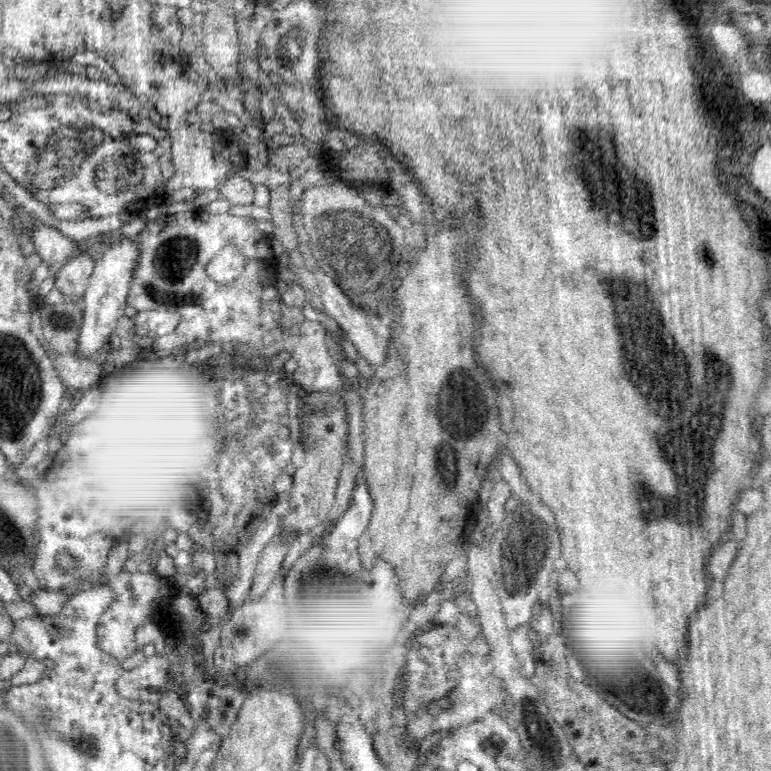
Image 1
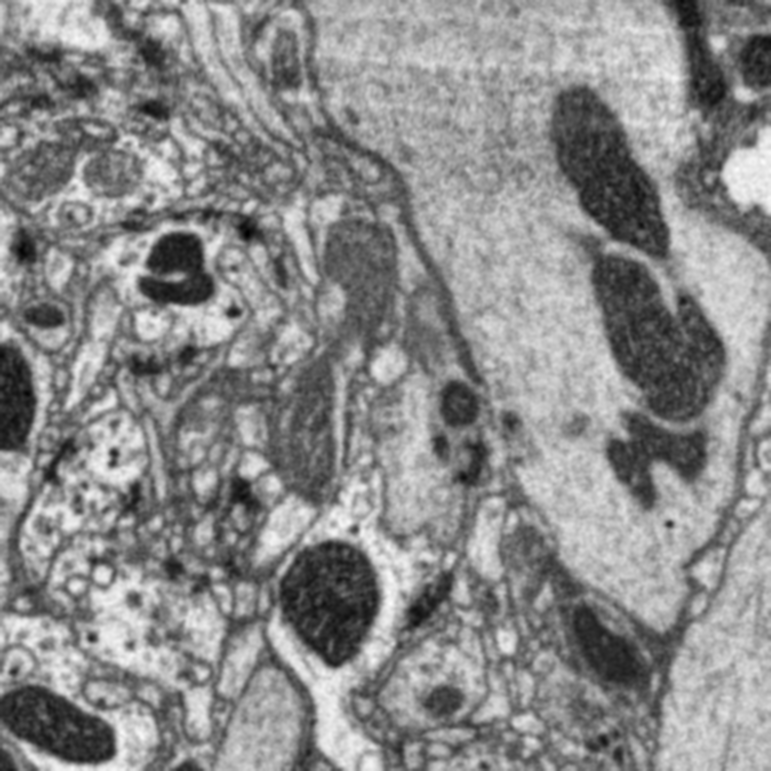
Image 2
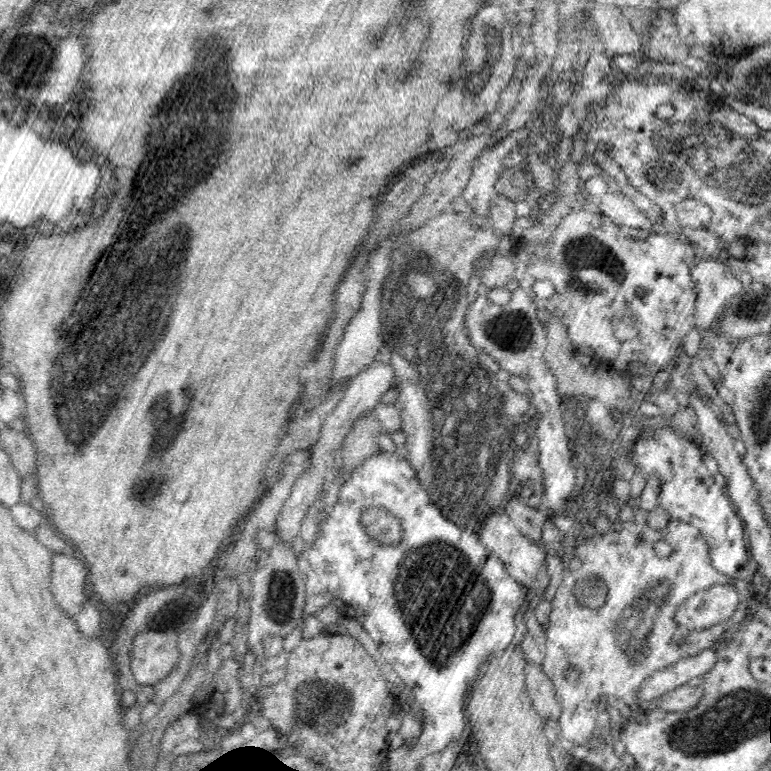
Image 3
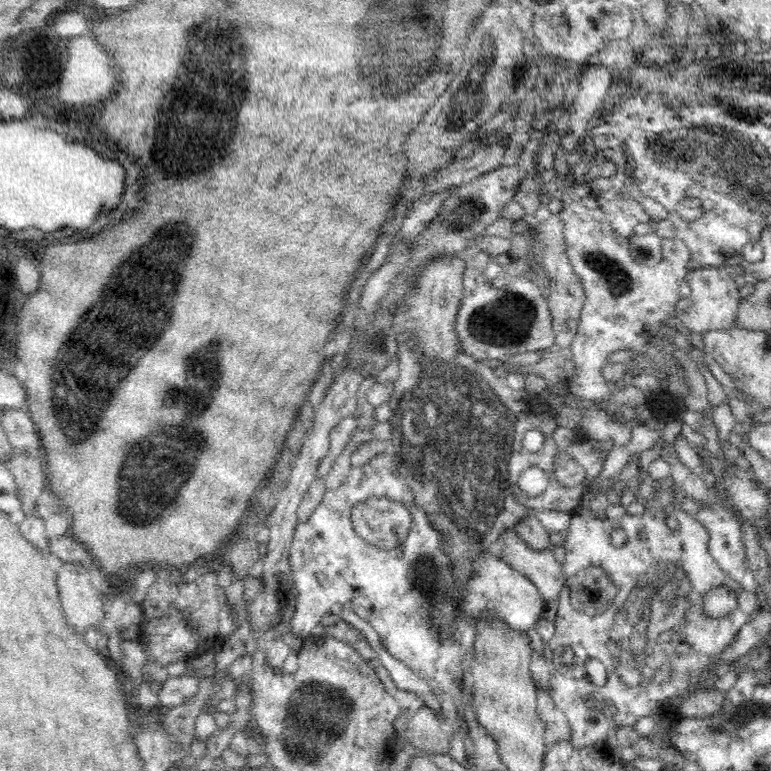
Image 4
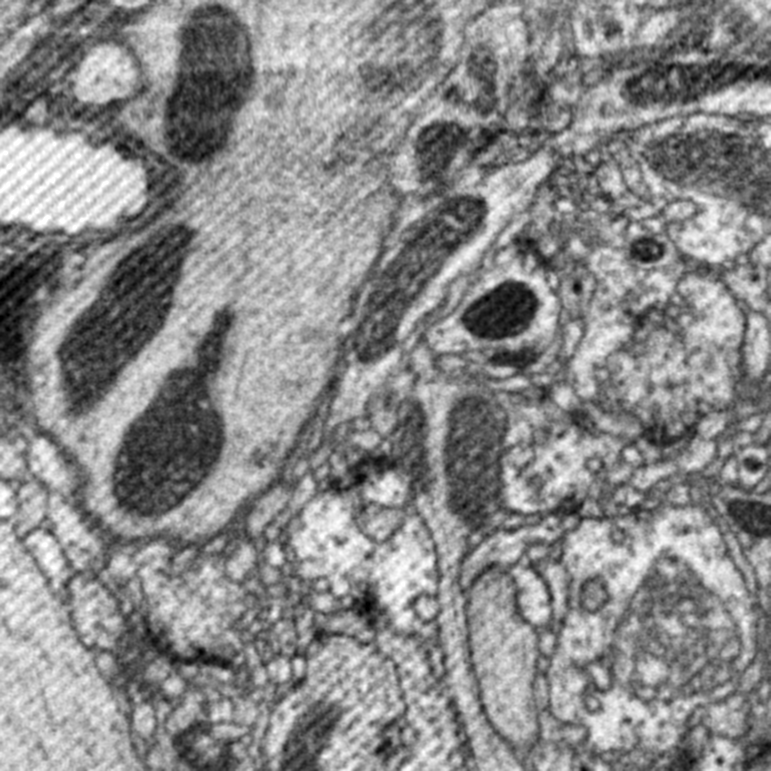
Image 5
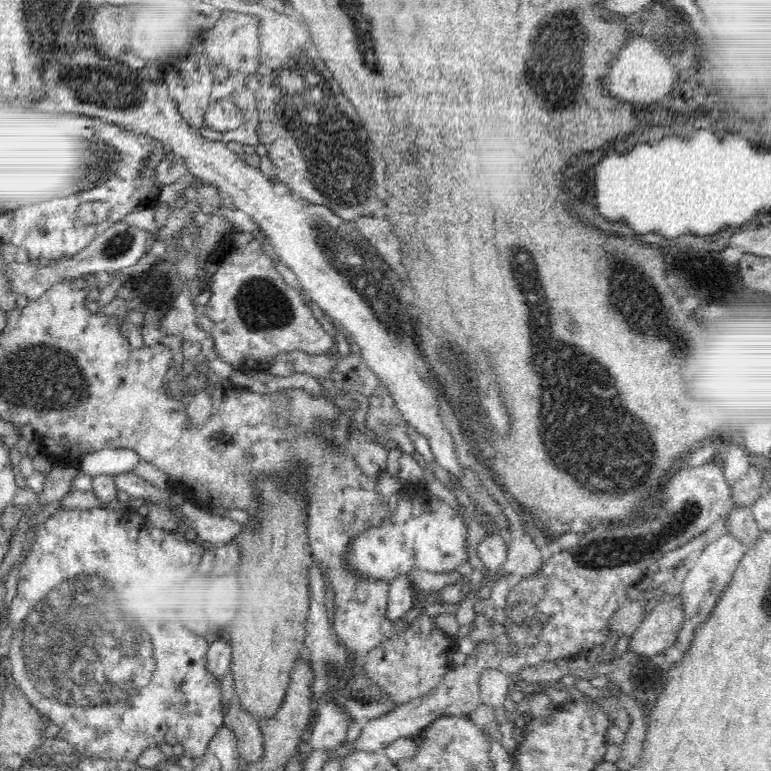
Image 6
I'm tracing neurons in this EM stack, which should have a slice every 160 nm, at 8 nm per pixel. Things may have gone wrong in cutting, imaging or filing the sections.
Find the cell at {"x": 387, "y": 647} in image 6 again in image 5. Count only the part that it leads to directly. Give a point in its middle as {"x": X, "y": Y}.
{"x": 325, "y": 746}

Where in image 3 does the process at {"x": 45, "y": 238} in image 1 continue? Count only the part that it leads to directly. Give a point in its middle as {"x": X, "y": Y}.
{"x": 715, "y": 284}

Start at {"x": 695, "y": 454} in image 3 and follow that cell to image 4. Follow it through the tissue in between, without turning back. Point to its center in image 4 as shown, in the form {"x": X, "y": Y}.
{"x": 726, "y": 547}

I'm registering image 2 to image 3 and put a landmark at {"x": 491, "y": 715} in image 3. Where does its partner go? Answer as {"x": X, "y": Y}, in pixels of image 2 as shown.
{"x": 279, "y": 715}

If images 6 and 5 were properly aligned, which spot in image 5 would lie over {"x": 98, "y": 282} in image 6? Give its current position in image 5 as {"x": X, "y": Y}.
{"x": 672, "y": 282}

